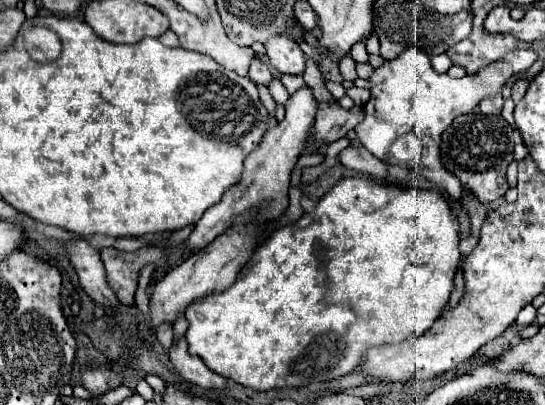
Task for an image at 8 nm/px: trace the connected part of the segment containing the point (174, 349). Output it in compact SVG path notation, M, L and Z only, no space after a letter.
M173 337L173 345L169 349L169 359L185 381L191 381L191 383L205 387L205 389L223 389L227 385L227 379L213 373L203 363L201 357L189 355L185 337Z

